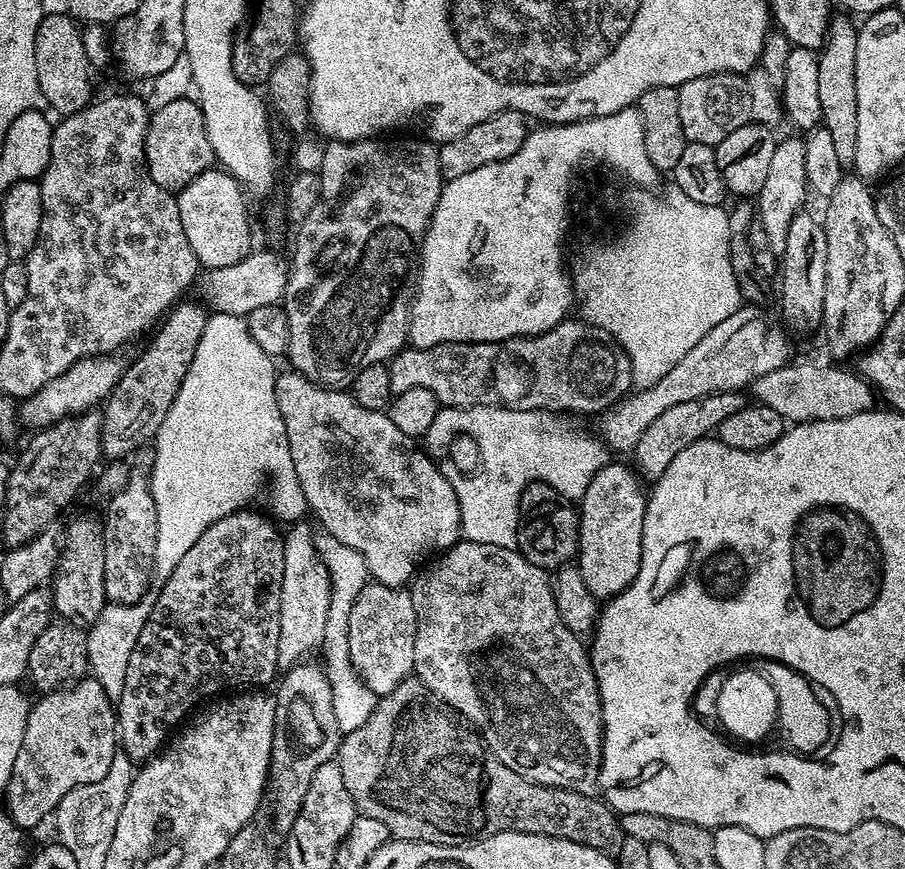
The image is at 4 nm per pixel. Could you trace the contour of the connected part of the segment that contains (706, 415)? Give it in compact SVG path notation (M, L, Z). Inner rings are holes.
M719 392L703 396L694 402L681 402L678 406L670 406L670 410L664 411L659 418L654 418L646 430L642 430L642 438L632 447L631 459L636 459L634 468L645 481L654 482L664 473L666 466L674 462L674 454L686 450L696 440L705 439L709 434L715 433L720 424L732 414L737 414L745 408L745 393L739 392ZM648 479L648 480L647 480Z

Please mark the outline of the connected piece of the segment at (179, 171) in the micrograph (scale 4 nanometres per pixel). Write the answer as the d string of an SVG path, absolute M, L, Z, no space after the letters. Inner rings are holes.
M195 99L168 100L148 117L148 129L144 139L144 161L150 178L166 191L179 194L186 185L194 182L198 174L216 164L216 155L206 138L206 122Z

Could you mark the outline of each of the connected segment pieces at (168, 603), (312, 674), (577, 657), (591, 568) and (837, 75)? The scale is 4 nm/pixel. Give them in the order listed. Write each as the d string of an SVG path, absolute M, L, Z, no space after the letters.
M241 510L232 512L229 516L218 518L218 522L211 524L206 530L206 534L202 534L202 538L198 538L198 542L194 542L194 546L190 546L190 550L186 550L184 557L178 561L178 566L174 566L174 570L168 575L168 579L159 585L160 593L154 596L152 600L150 618L146 622L146 626L142 626L142 634L138 634L138 642L130 654L130 662L126 665L126 682L122 682L122 694L118 701L118 744L123 755L132 762L150 760L157 752L161 751L173 735L172 728L177 727L176 729L179 729L189 719L188 711L199 700L205 699L204 701L207 701L209 698L220 694L215 694L215 692L220 692L223 688L240 690L245 686L264 686L260 684L268 684L272 679L274 679L273 681L277 679L278 610L280 609L280 595L282 594L284 536L282 532L275 528L277 525L267 515L264 515L265 517L259 516L256 512L259 511Z
M301 662L287 669L279 681L280 689L274 692L276 709L274 710L274 734L272 735L272 757L268 763L267 791L272 796L270 807L270 828L273 833L288 833L294 826L294 818L298 818L298 810L302 810L302 802L306 802L306 790L310 790L310 778L314 778L314 770L335 757L340 748L342 733L338 726L338 718L334 718L332 691L328 675L319 663Z
M463 538L457 540L453 548L441 552L427 566L417 571L410 584L416 633L414 634L414 676L428 687L437 700L448 705L459 714L475 731L479 732L488 751L498 758L514 774L529 780L531 784L541 784L547 788L565 788L575 792L595 793L600 778L600 759L604 741L604 723L600 709L600 687L592 669L589 649L581 637L572 633L559 616L555 605L553 581L543 568L534 566L515 548L501 545L490 546L487 542L474 542Z
M615 462L605 464L594 478L590 478L586 494L578 501L578 567L587 590L600 602L607 602L619 592L624 592L630 582L638 578L638 570L642 566L642 522L648 496L641 477L629 465L628 468Z
M844 14L835 15L832 20L829 21L824 47L822 47L818 54L818 100L822 107L822 110L820 111L822 126L830 131L830 138L833 139L833 147L836 147L838 164L845 170L850 170L855 167L860 132L857 112L856 84L858 28L855 23L852 24L850 20L852 19L851 17L840 15Z

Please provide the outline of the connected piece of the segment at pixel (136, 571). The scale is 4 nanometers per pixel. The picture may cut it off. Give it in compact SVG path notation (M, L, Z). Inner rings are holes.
M145 446L131 457L126 486L116 496L107 501L108 513L102 517L102 531L105 546L105 599L111 604L132 605L147 595L147 588L154 580L152 563L156 549L156 507L152 497L153 449Z

